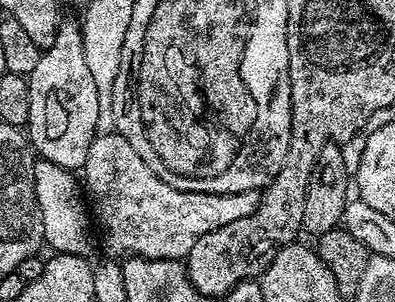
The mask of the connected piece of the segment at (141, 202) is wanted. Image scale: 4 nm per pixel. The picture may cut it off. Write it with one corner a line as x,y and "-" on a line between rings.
115,132
97,133
90,144
82,167
82,186
90,203
91,217
102,238
104,233
109,248
116,254
154,260
187,259
190,248
206,232
250,216
259,206
261,195
258,190
211,194
174,188
130,148
130,140

